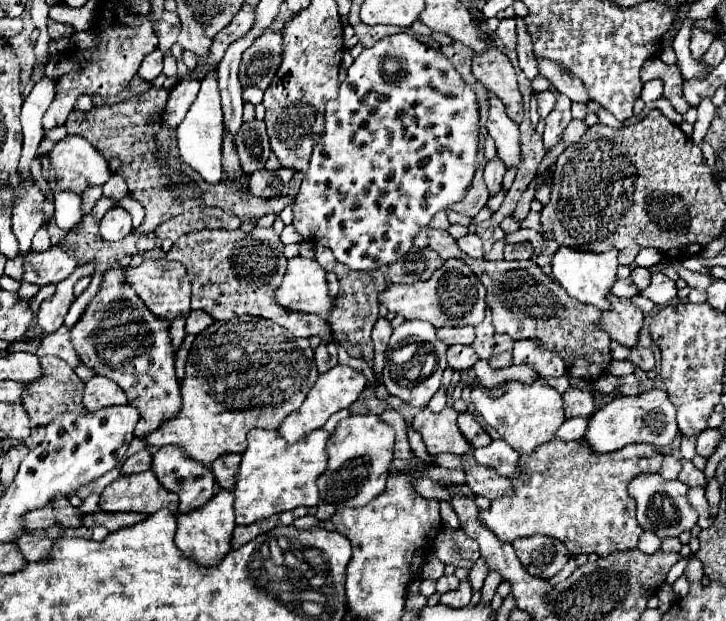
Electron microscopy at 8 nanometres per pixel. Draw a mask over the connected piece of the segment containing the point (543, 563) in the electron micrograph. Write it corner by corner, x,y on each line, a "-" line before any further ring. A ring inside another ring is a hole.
544,535
514,539
512,545
524,569
536,577
554,577
570,559
564,543

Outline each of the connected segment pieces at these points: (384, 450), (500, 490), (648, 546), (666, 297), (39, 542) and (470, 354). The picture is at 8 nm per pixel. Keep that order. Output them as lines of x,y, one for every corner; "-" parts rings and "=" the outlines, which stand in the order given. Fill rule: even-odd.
350,415
348,419
342,419
336,425
336,431
328,439
328,469
324,475
320,475
318,489
320,499
330,501
334,507
362,507
370,503
378,493
384,491
386,475
390,473
388,463
392,461
392,443
394,443
394,431
384,421
380,421
376,415
=
472,453
462,455
460,459
462,459
462,471
466,473
466,485
476,495
484,495
488,499
498,499
502,495
512,493
512,485
508,481
508,477
496,475
496,471
492,471
490,467
480,467
472,459
=
644,531
644,533
640,535
640,539
638,539
638,549
640,549
642,553
654,553
656,549
660,549
660,539
658,539
654,533
=
654,273
652,283
644,291
640,291
640,295
648,297
656,305
666,305
672,297
676,297
676,285
664,273
=
24,533
16,539
18,549
22,551
26,561
40,561
52,547
52,539
48,537
40,537
40,535
32,535
32,533
=
452,345
446,351
446,359
448,359
448,367
452,367
454,371
464,371
478,361
478,355
468,345

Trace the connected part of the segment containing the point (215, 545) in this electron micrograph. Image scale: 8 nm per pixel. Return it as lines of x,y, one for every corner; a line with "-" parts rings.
220,489
204,507
190,511
186,515
178,515
178,531
176,531
176,545
188,557
200,565
212,567
218,565
224,555
230,553
230,539
236,527
234,514
234,495
230,491

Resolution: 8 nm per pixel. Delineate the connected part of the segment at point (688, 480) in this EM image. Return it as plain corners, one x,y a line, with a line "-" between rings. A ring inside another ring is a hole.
680,459
680,463
682,463
682,469
680,469
680,475
678,475
678,479
682,481
682,483
686,483
688,487
706,487
706,477
704,477
704,473
700,471
700,469
696,469
694,465
692,465
692,461
686,461
686,459

